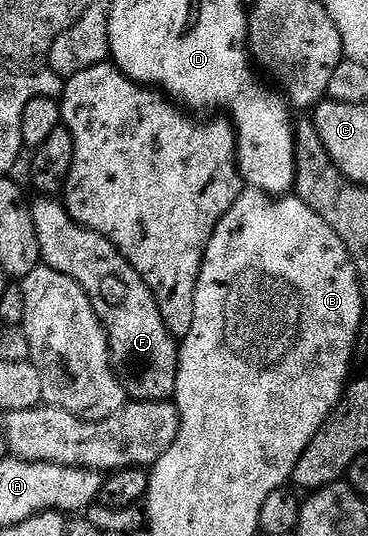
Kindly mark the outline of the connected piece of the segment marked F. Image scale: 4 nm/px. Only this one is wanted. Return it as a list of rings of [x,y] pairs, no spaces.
[[[39,196],[32,201],[33,224],[37,224],[37,244],[41,248],[42,265],[50,270],[69,276],[89,296],[97,316],[107,329],[107,338],[111,341],[113,362],[121,371],[121,381],[127,393],[135,402],[166,402],[174,399],[179,371],[179,346],[172,338],[155,302],[151,289],[143,283],[143,278],[127,262],[126,256],[107,238],[97,232],[78,226],[62,201],[51,196]]]

